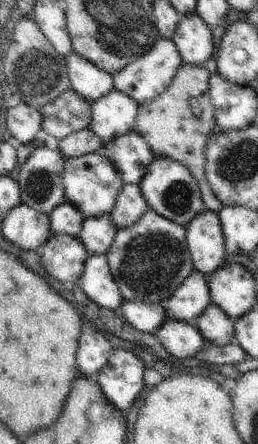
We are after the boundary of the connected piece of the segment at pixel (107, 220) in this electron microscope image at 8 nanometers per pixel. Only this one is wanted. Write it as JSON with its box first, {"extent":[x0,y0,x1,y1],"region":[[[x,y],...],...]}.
{"extent":[80,214,117,255],"region":[[[111,214],[99,218],[84,219],[80,234],[81,242],[90,255],[106,254],[115,238],[117,226],[111,220]]]}

